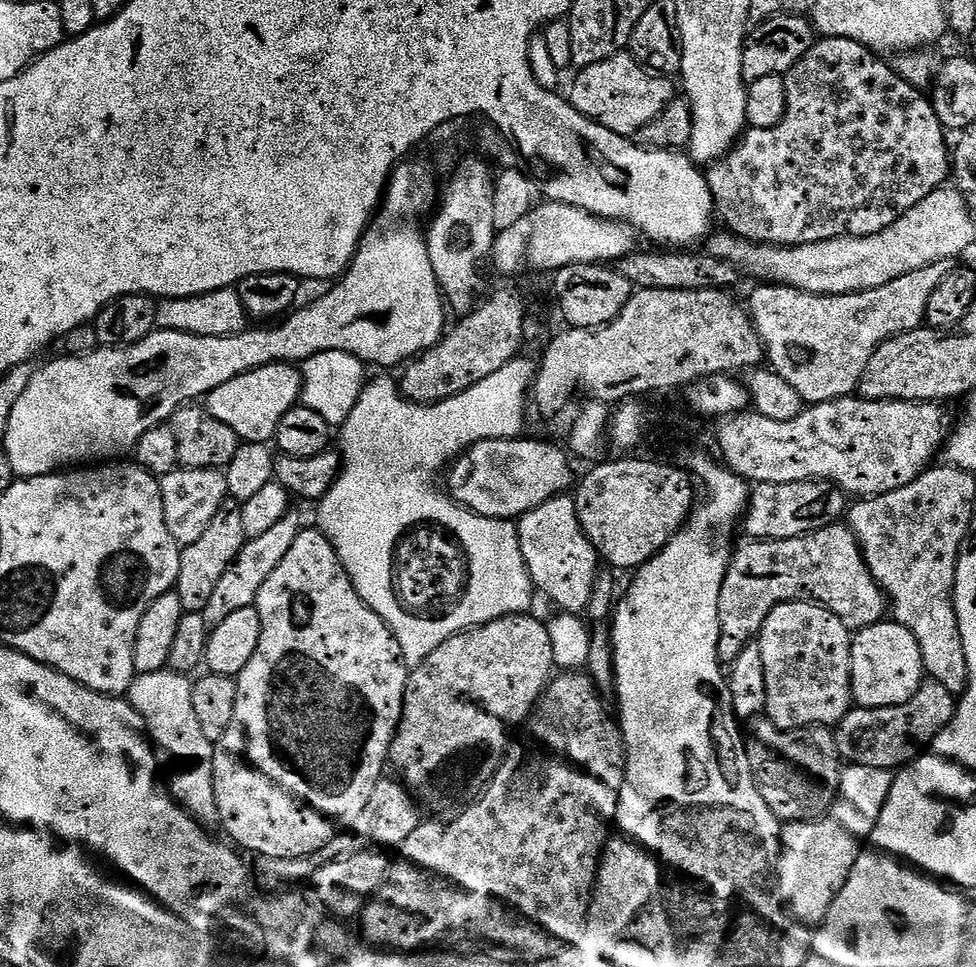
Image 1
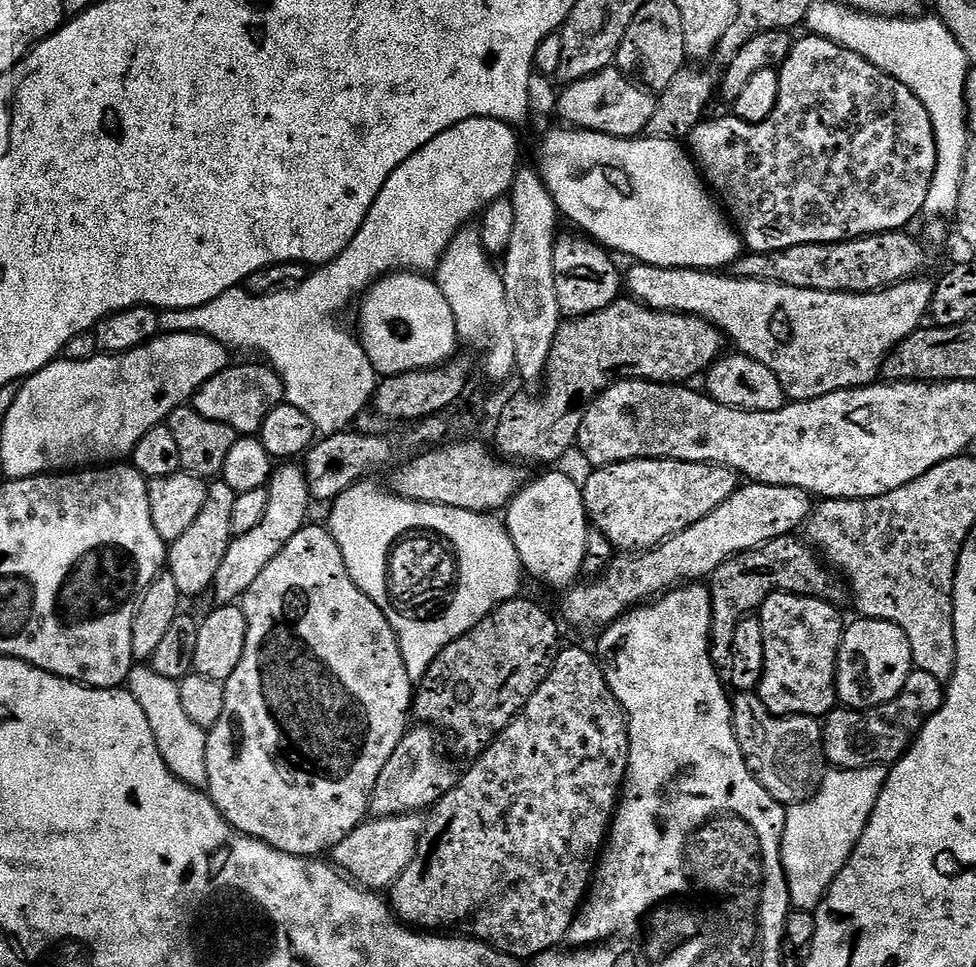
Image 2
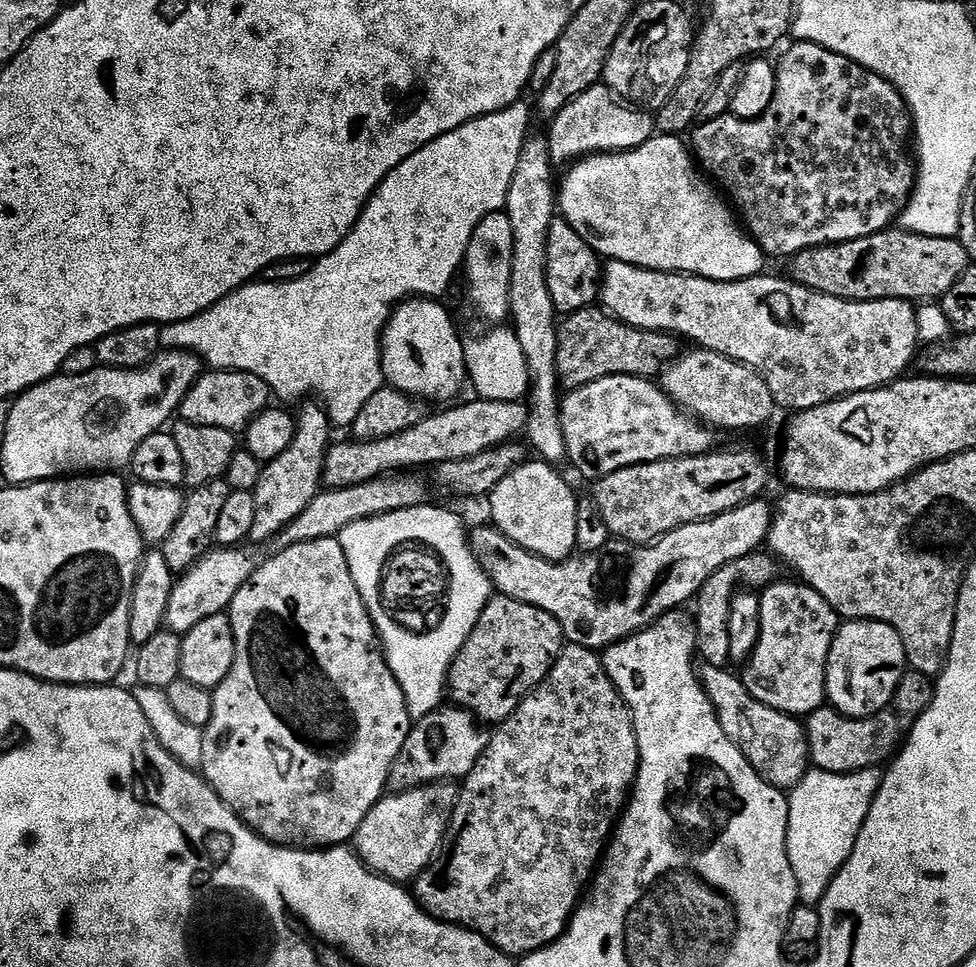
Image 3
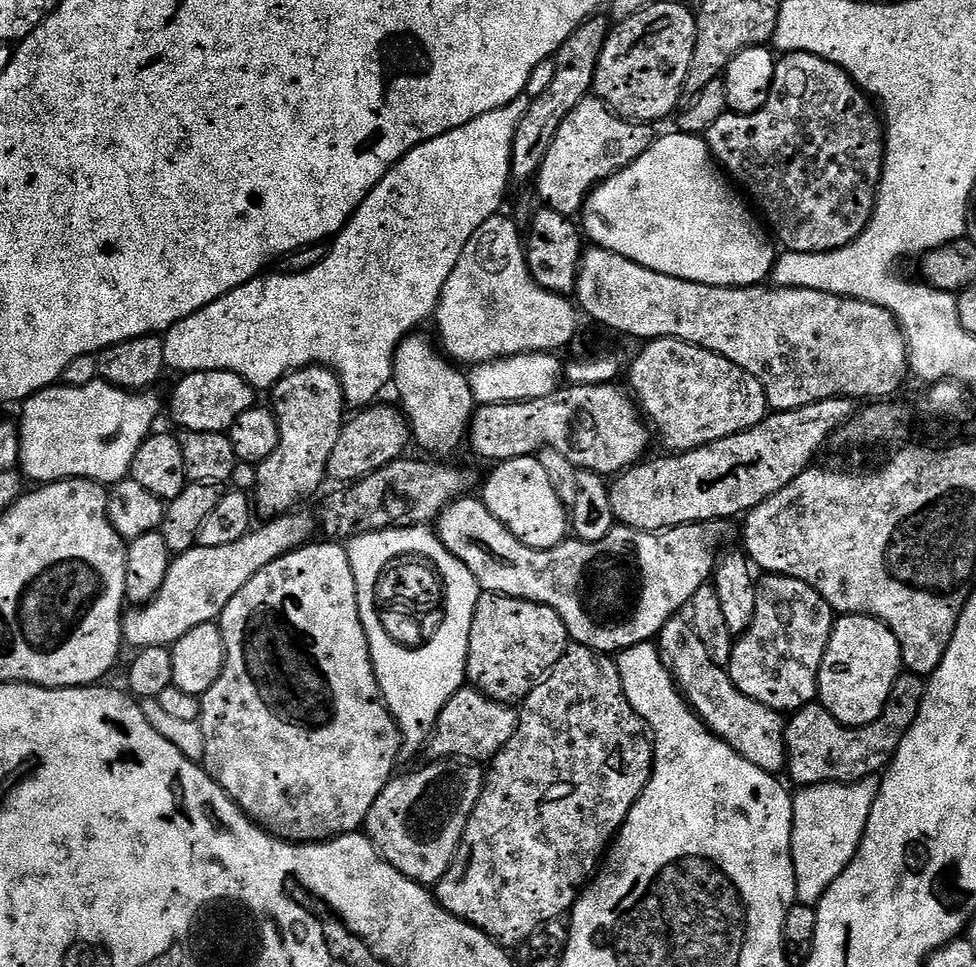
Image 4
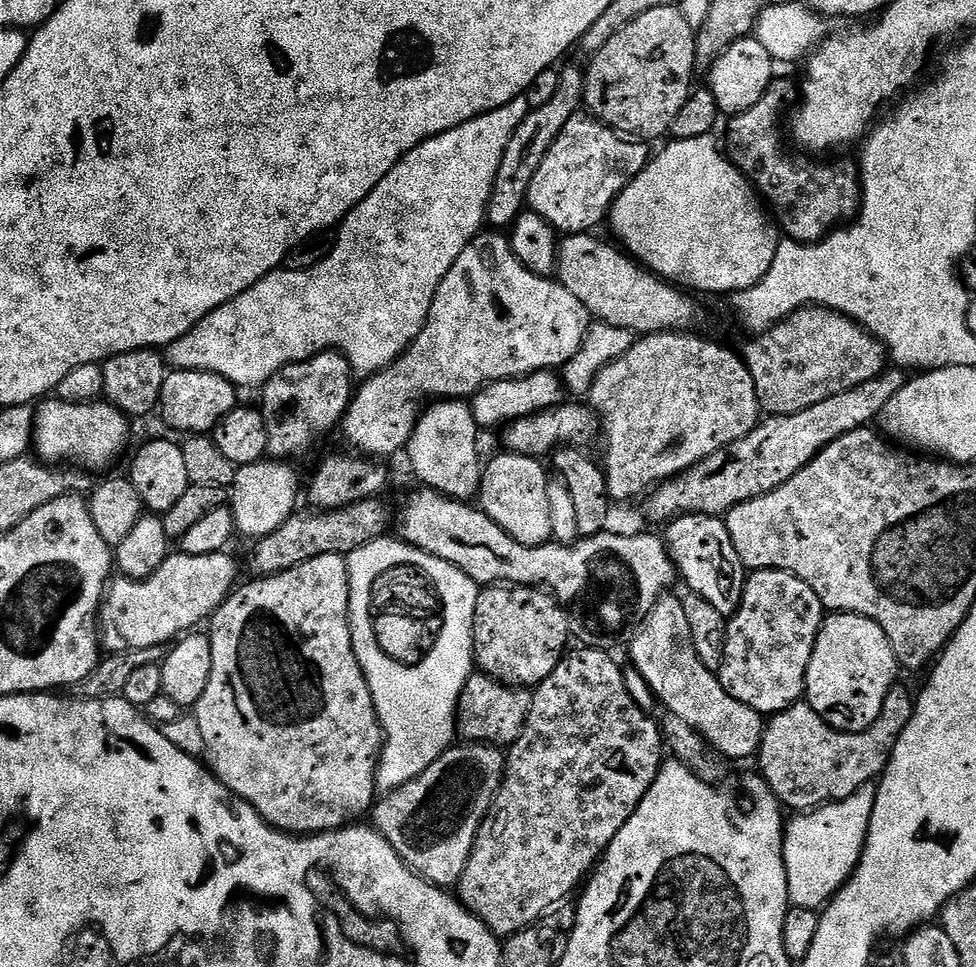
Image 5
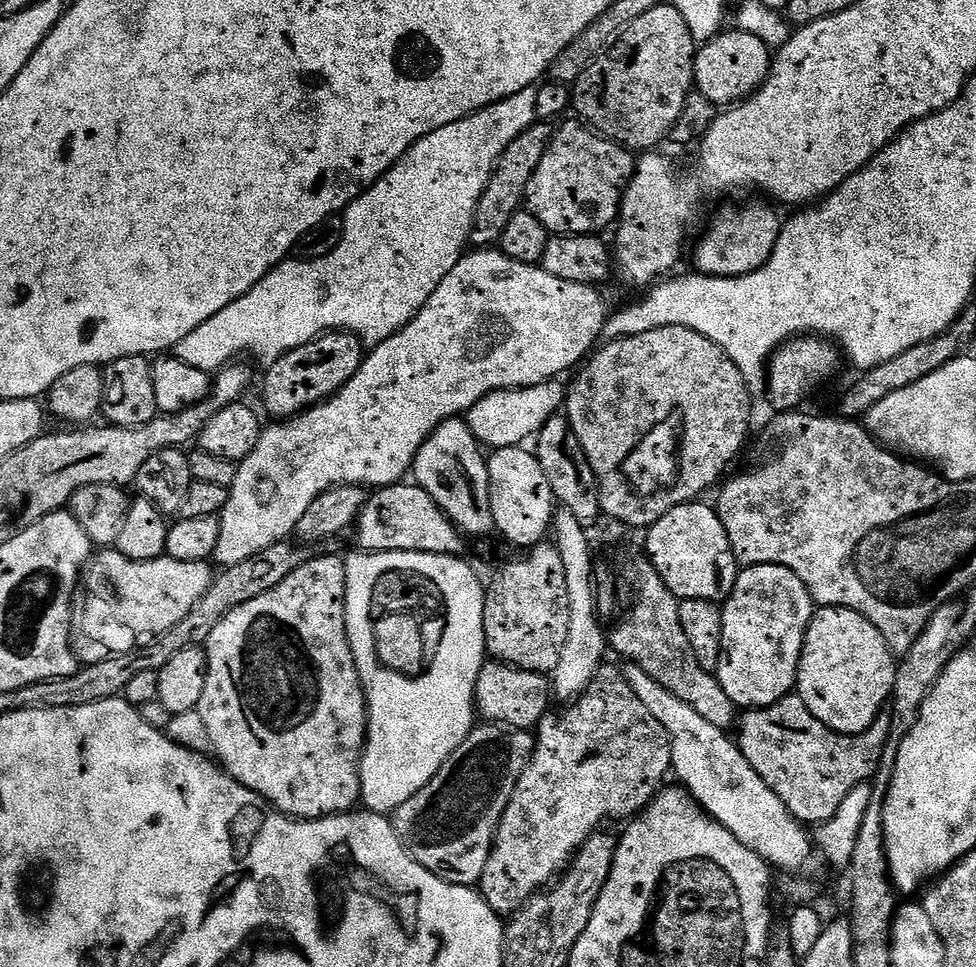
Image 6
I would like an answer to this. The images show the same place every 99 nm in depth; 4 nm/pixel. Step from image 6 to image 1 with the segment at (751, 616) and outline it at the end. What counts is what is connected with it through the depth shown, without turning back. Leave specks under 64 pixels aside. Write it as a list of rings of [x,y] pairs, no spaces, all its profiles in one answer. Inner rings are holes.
[[[791,600],[774,606],[770,618],[762,626],[758,643],[762,650],[762,670],[766,674],[767,719],[779,728],[809,728],[811,724],[835,726],[854,706],[850,654],[853,633],[823,603],[811,600]]]

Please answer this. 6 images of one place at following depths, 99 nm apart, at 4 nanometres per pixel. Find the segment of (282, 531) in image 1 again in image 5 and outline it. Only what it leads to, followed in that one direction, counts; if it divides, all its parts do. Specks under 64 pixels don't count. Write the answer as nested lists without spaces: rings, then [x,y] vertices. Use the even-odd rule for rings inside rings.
[[[339,350],[320,352],[302,362],[287,364],[263,385],[258,407],[264,415],[268,456],[291,461],[295,452],[308,452],[348,413],[354,395],[354,373]]]

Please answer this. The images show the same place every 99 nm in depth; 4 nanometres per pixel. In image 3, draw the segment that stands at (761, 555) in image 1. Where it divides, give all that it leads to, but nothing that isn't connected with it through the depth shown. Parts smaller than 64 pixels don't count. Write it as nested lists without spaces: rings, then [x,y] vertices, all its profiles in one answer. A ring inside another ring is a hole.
[[[753,554],[743,556],[734,562],[726,562],[710,578],[706,578],[704,585],[694,597],[696,612],[694,611],[694,627],[696,630],[696,651],[704,664],[715,668],[728,668],[730,664],[730,606],[736,593],[741,590],[763,590],[773,583],[773,561],[767,555]]]

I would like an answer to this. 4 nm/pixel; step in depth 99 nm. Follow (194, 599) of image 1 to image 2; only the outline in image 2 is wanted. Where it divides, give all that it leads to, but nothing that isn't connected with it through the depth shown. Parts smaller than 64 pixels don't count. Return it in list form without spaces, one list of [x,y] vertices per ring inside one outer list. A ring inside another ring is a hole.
[[[223,478],[209,483],[206,504],[202,506],[198,518],[194,518],[182,538],[167,545],[166,572],[174,578],[174,586],[178,586],[181,597],[207,593],[215,582],[218,566],[222,566],[222,558],[226,558],[226,550],[230,550],[230,542],[234,538],[230,530],[230,510],[234,510],[237,495],[237,492],[230,490],[230,486],[226,486]]]

